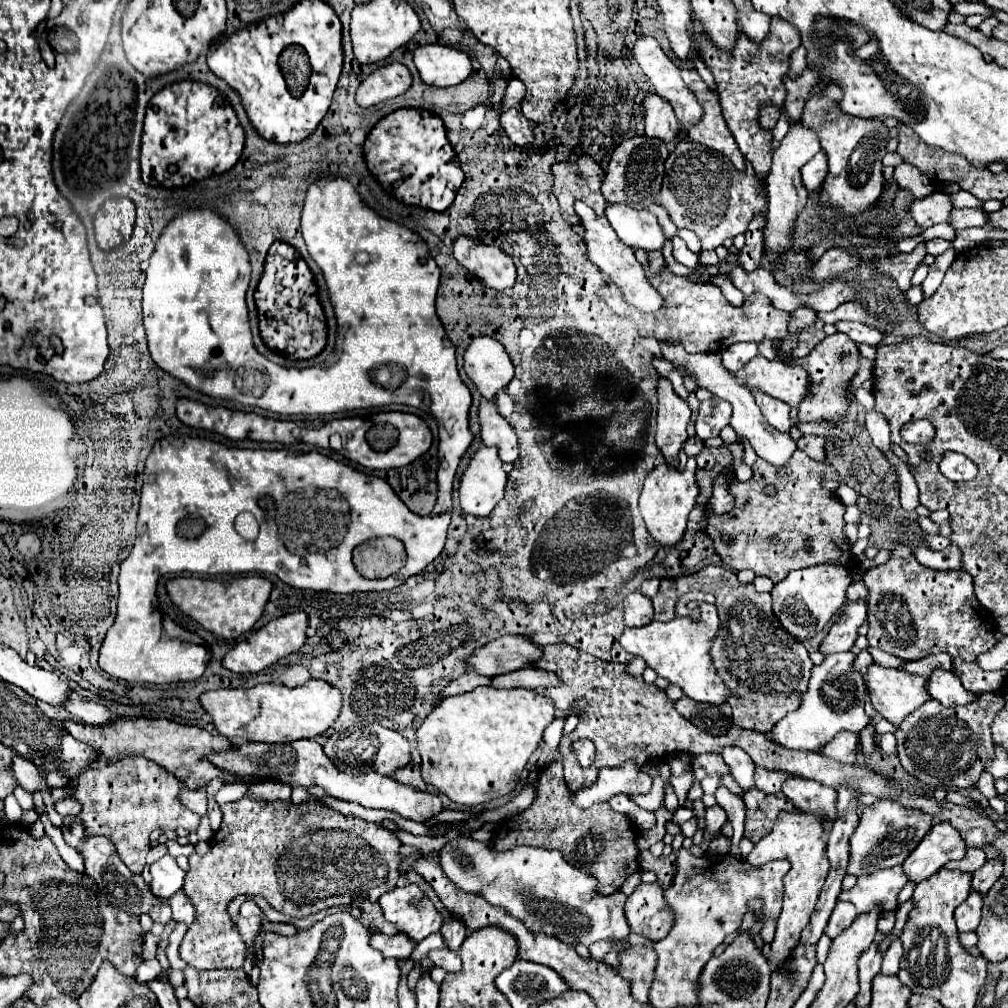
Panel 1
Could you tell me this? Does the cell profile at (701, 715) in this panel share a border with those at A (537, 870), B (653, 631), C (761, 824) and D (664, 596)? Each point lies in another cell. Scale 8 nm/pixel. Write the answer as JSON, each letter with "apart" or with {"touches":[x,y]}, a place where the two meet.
{"A":"apart","B":{"touches":[704,701]},"C":"apart","D":{"touches":[731,712]}}

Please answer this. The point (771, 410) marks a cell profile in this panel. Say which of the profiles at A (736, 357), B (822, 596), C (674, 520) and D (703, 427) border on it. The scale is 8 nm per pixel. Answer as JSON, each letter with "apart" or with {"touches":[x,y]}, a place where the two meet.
{"A":"apart","B":"apart","C":"apart","D":"apart"}

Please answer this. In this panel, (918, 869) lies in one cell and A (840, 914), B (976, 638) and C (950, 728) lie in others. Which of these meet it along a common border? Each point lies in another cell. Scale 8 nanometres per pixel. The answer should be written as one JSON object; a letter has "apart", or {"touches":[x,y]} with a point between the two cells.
{"A":"apart","B":"apart","C":"apart"}

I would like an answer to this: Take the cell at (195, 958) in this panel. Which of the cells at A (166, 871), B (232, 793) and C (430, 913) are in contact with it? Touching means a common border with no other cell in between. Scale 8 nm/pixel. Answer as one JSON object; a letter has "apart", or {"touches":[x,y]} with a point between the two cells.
{"A":{"touches":[183,881]},"B":{"touches":[233,801]},"C":{"touches":[388,891]}}

